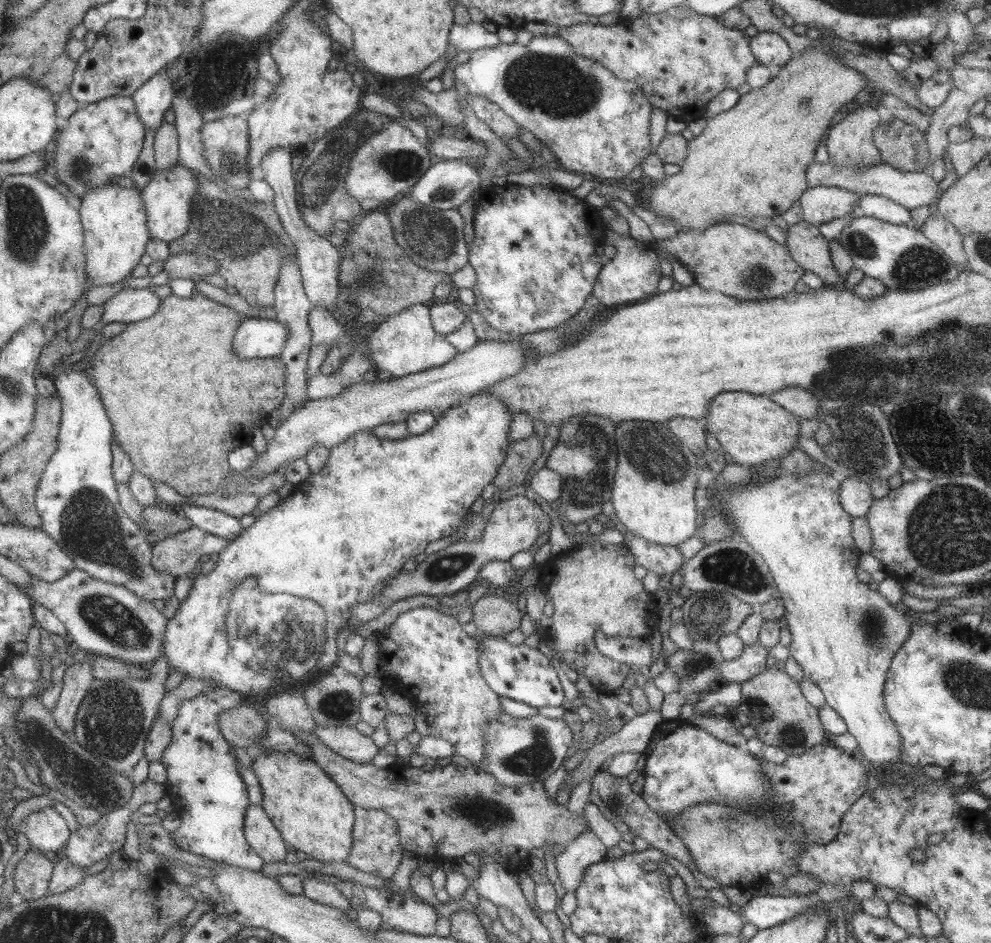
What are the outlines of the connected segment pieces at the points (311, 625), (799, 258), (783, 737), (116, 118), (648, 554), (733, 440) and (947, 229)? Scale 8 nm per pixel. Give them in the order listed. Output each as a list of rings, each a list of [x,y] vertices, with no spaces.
[[[480,392],[462,399],[457,406],[451,406],[436,416],[435,426],[421,435],[409,436],[400,440],[380,440],[371,430],[355,432],[346,440],[329,449],[327,461],[323,467],[309,476],[293,489],[288,497],[268,509],[265,513],[254,518],[253,523],[240,531],[229,541],[227,547],[218,554],[215,567],[205,575],[197,575],[188,590],[188,595],[180,601],[174,616],[167,621],[163,633],[163,651],[160,656],[165,656],[171,672],[181,672],[184,678],[197,678],[197,680],[211,680],[214,688],[227,688],[239,693],[243,698],[263,699],[271,692],[279,692],[279,688],[299,688],[319,680],[319,676],[327,672],[327,667],[334,666],[337,660],[337,646],[335,635],[337,631],[347,626],[351,618],[353,604],[367,603],[373,596],[379,596],[390,580],[390,574],[399,572],[403,563],[408,558],[417,556],[425,550],[429,542],[449,536],[469,511],[469,506],[480,496],[483,486],[493,482],[499,465],[503,462],[509,442],[509,412],[495,396],[489,392]]]
[[[803,220],[788,225],[785,244],[791,258],[805,272],[817,275],[825,285],[845,284],[845,277],[833,266],[829,242],[818,227]]]
[[[774,665],[766,666],[759,674],[742,682],[741,698],[738,707],[749,719],[747,724],[755,730],[763,747],[779,746],[785,754],[795,756],[821,743],[827,736],[819,721],[818,709],[805,700],[800,686],[791,676]]]
[[[109,96],[81,105],[67,122],[53,139],[46,164],[52,165],[56,180],[65,184],[71,194],[80,199],[91,188],[107,186],[113,176],[129,175],[145,137],[131,97]]]
[[[627,530],[620,535],[619,540],[633,555],[634,564],[643,566],[649,572],[655,572],[660,576],[671,574],[683,566],[683,556],[676,546],[653,544]]]
[[[727,391],[715,396],[701,421],[705,432],[720,445],[721,452],[728,454],[733,463],[747,467],[761,467],[767,460],[785,457],[795,448],[799,431],[797,416],[768,396],[743,391]]]
[[[933,212],[927,216],[919,229],[925,238],[939,247],[961,269],[967,264],[967,257],[963,253],[961,245],[962,236],[955,227],[947,222],[939,212]]]

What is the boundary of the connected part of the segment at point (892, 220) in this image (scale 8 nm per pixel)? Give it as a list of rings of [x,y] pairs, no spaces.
[[[863,194],[858,200],[858,207],[863,216],[871,216],[873,220],[882,220],[889,224],[905,224],[909,228],[916,225],[911,219],[910,209],[877,194]]]

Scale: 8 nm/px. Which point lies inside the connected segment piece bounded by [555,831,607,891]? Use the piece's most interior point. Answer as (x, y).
(585, 849)

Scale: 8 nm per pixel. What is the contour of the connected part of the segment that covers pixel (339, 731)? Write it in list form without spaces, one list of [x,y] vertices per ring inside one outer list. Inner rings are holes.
[[[315,726],[315,736],[335,754],[365,764],[372,762],[373,756],[380,749],[369,736],[360,734],[355,726]]]

